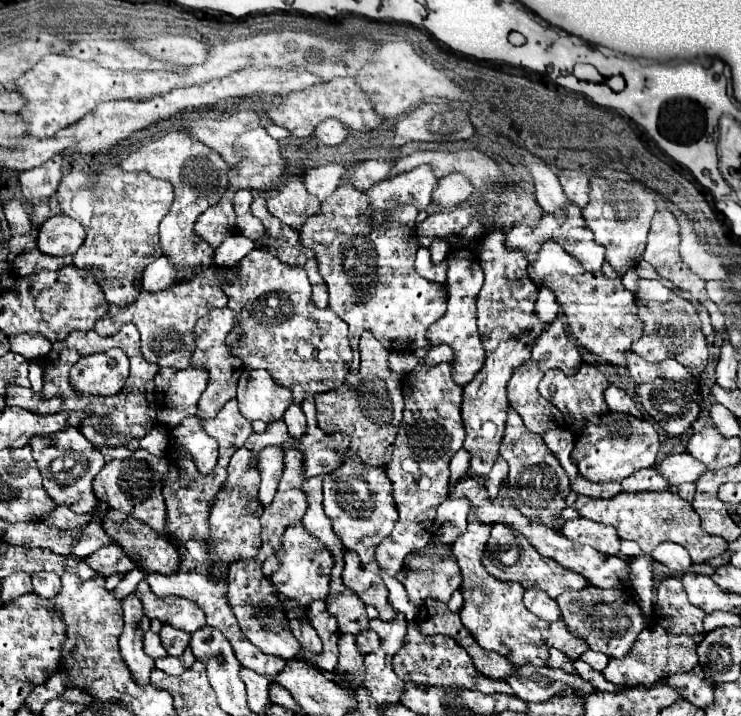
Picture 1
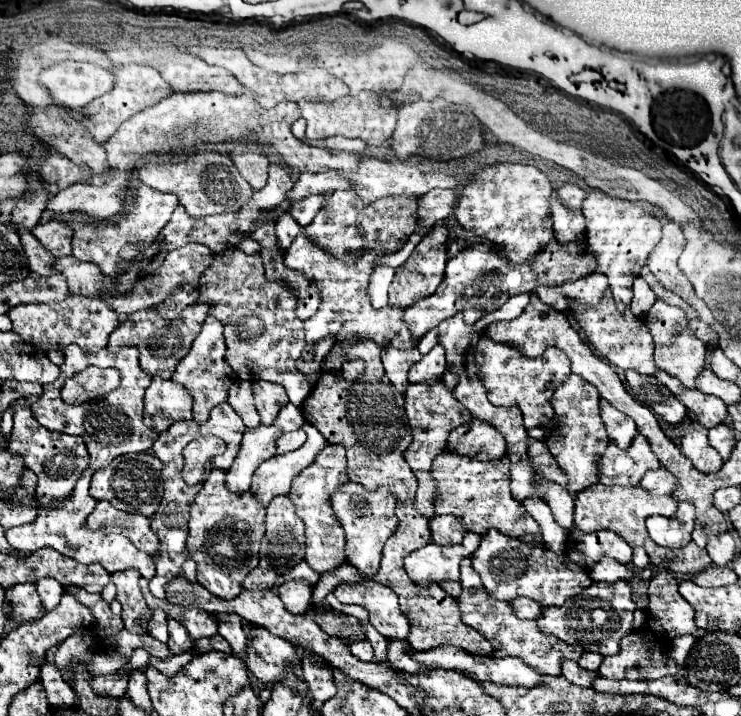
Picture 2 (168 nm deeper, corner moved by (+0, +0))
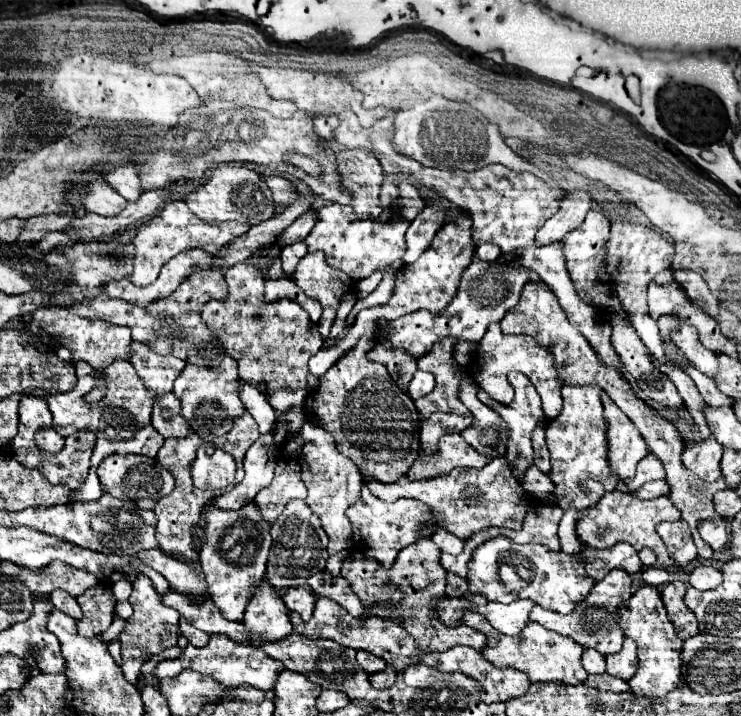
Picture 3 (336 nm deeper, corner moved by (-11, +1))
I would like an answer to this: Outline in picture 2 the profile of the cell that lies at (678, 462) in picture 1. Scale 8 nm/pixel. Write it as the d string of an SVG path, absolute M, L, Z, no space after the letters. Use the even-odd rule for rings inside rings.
M661 466L659 470L647 472L641 478L641 484L639 486L645 488L647 492L651 492L651 494L657 494L657 496L673 494L673 488L677 486L677 478L669 470L665 470L665 466Z

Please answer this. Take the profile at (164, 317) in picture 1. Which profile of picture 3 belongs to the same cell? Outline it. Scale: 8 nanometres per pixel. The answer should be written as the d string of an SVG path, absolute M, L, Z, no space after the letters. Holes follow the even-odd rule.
M136 341L132 343L130 363L154 397L170 393L174 379L186 367L186 361L176 359L174 355L158 355L154 349Z

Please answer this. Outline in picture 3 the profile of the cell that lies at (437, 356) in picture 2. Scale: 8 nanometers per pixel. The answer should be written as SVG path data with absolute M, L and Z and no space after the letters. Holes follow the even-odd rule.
M416 371L410 385L408 385L408 395L416 401L420 399L422 395L428 395L432 389L434 389L434 377L432 373L426 373L426 371Z

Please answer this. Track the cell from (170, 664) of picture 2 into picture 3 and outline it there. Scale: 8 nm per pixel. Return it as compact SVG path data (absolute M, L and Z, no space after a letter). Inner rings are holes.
M212 635L212 639L208 641L206 647L192 647L188 645L182 653L180 659L174 661L160 661L156 665L156 675L162 677L174 677L184 669L192 669L198 671L202 675L208 675L212 679L216 679L218 683L224 685L250 685L250 687L260 687L262 691L270 691L274 687L274 681L278 677L278 673L284 669L280 661L270 659L262 649L258 647L250 647L250 645L242 645L236 643L224 635Z

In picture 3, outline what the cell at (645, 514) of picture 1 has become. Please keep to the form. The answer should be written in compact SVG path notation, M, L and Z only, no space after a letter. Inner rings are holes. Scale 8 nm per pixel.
M616 489L608 495L604 495L594 507L580 513L580 519L576 523L576 535L586 547L592 547L592 549L608 549L622 541L636 547L636 551L642 551L644 547L648 547L656 553L656 559L660 565L672 567L674 561L668 557L666 547L664 547L662 539L658 537L656 525L662 521L678 521L678 519L680 519L680 511L664 495L650 499L650 501L640 501L634 495Z

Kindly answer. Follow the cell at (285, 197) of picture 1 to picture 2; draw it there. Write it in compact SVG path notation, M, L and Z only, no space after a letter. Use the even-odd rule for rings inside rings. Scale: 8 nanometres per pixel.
M287 210L277 218L275 234L277 234L279 246L281 246L283 250L287 250L287 248L291 246L293 238L299 234L299 224L297 224L297 220L293 220L293 216L291 216Z

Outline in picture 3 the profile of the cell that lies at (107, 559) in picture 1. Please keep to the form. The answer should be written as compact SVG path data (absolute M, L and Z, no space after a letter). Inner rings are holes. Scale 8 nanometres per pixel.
M140 575L134 585L132 585L132 595L130 595L130 605L134 609L132 617L126 621L124 631L120 633L120 643L122 643L122 671L124 677L136 685L140 681L140 667L152 657L158 655L160 651L176 645L178 637L180 637L180 625L178 625L178 611L170 609L166 605L162 605L162 597L156 593L152 579L146 575Z

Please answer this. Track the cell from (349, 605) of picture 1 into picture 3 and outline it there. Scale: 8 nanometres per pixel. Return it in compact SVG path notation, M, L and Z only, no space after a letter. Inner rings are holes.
M388 665L386 667L386 671L382 671L382 673L376 673L376 675L372 675L370 677L370 683L372 683L372 687L376 687L376 689L384 689L384 687L392 687L392 683L396 681L396 671Z

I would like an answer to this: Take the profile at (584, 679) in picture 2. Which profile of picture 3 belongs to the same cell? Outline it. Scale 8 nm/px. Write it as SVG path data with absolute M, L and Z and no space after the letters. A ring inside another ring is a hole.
M602 673L602 675L588 675L588 679L584 681L586 687L596 687L596 689L602 689L602 691L616 691L616 693L624 693L624 691L630 691L628 683L622 681L622 679L616 679L608 673Z

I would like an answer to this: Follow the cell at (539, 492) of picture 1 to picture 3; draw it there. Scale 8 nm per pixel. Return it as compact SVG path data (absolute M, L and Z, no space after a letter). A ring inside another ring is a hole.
M512 371L508 375L509 382L511 382L512 387L514 387L515 395L514 399L512 399L512 403L510 405L502 405L502 403L496 403L486 391L478 391L478 399L484 403L484 405L488 405L490 409L494 409L494 411L498 411L500 413L500 417L510 425L510 437L508 437L508 461L518 469L518 473L522 475L530 465L532 465L532 441L530 441L530 437L532 437L532 431L534 431L534 427L538 425L538 421L540 419L544 419L544 411L542 411L542 403L540 403L540 397L538 397L538 393L536 393L536 389L532 387L532 383L528 381L528 378L516 371Z

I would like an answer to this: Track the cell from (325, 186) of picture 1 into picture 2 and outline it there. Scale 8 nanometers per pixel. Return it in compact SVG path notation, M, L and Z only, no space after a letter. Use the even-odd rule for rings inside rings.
M327 194L305 196L305 200L297 200L295 206L291 206L289 210L291 210L293 218L295 218L301 226L307 226L307 224L313 220L313 216L323 208L325 200L327 200Z

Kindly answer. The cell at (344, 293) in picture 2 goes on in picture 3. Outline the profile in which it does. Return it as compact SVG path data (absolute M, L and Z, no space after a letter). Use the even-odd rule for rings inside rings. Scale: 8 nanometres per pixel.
M308 253L298 263L298 277L292 275L294 283L312 299L320 301L324 307L336 309L340 303L340 297L348 291L348 287L354 287L356 283L344 275L342 271L336 271L324 263L324 253Z

